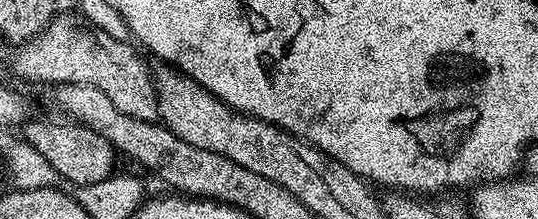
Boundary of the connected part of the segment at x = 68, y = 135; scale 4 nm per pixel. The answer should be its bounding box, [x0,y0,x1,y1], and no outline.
[20,120,116,186]

